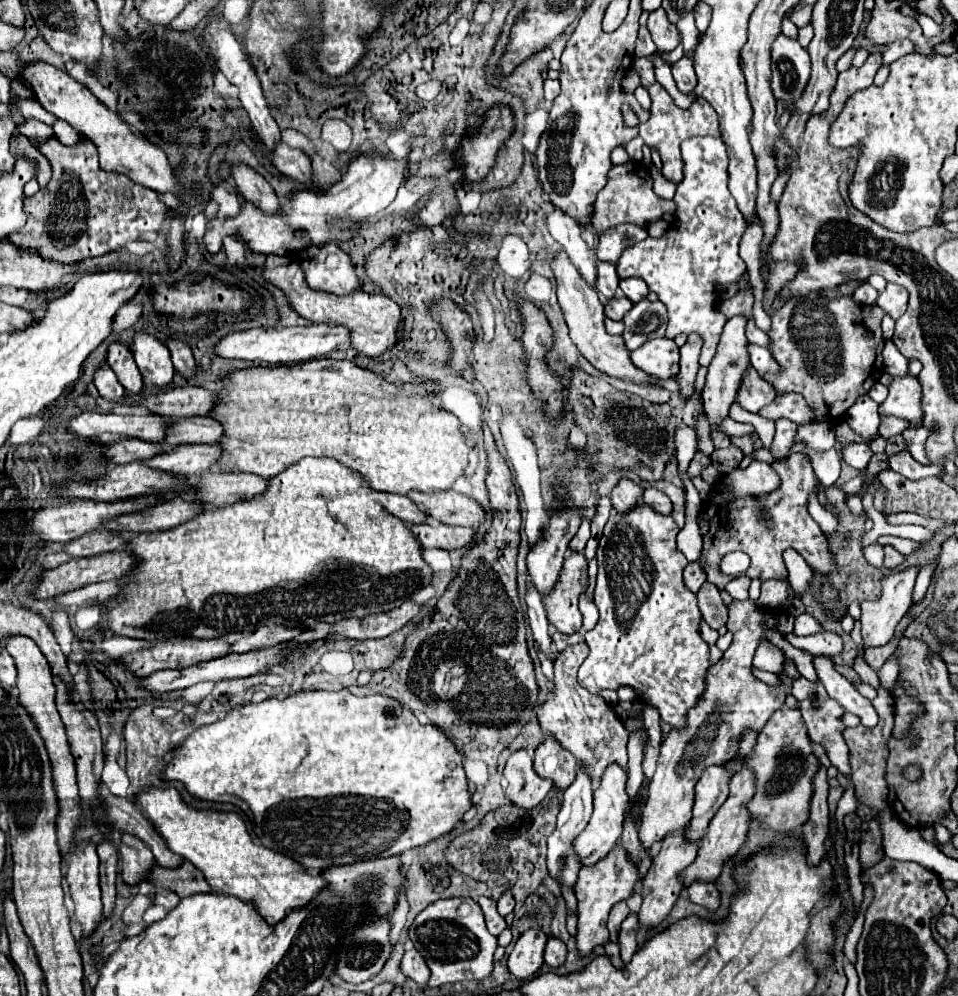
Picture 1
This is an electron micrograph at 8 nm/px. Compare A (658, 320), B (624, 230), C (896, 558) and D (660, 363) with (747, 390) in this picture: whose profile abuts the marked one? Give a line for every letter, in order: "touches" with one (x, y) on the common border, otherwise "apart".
A: apart
B: apart
C: apart
D: apart

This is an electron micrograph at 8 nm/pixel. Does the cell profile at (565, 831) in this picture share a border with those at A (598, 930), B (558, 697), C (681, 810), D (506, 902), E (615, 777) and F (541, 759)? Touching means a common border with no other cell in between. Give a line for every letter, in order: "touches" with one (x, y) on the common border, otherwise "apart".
A: touches (577, 877)
B: touches (586, 774)
C: apart
D: apart
E: touches (583, 829)
F: touches (573, 780)

